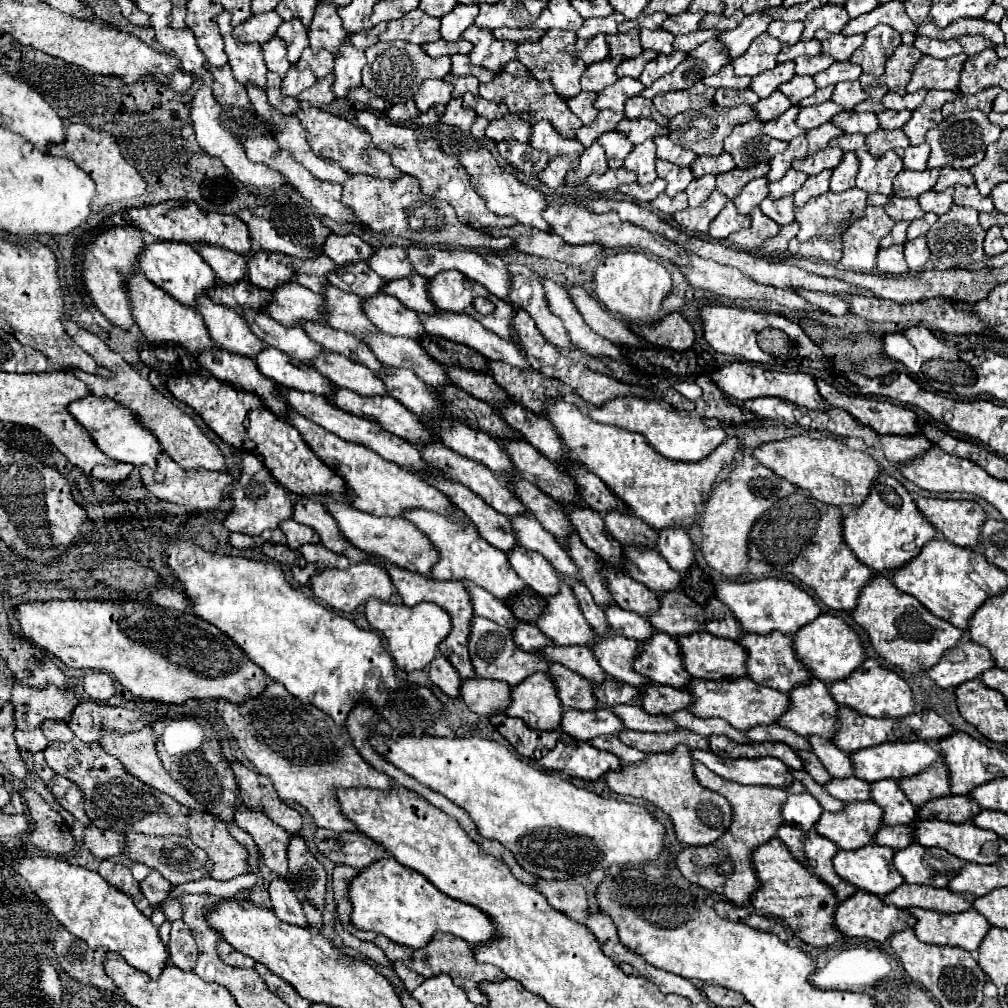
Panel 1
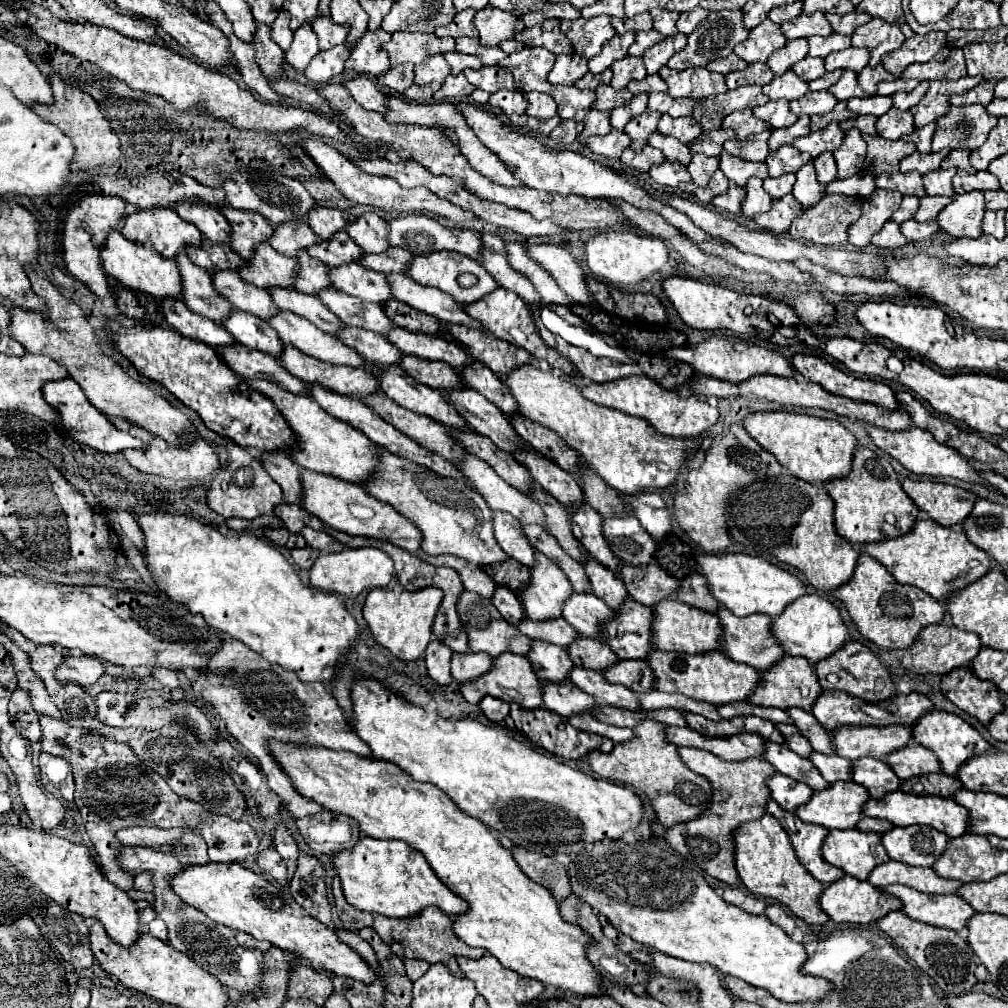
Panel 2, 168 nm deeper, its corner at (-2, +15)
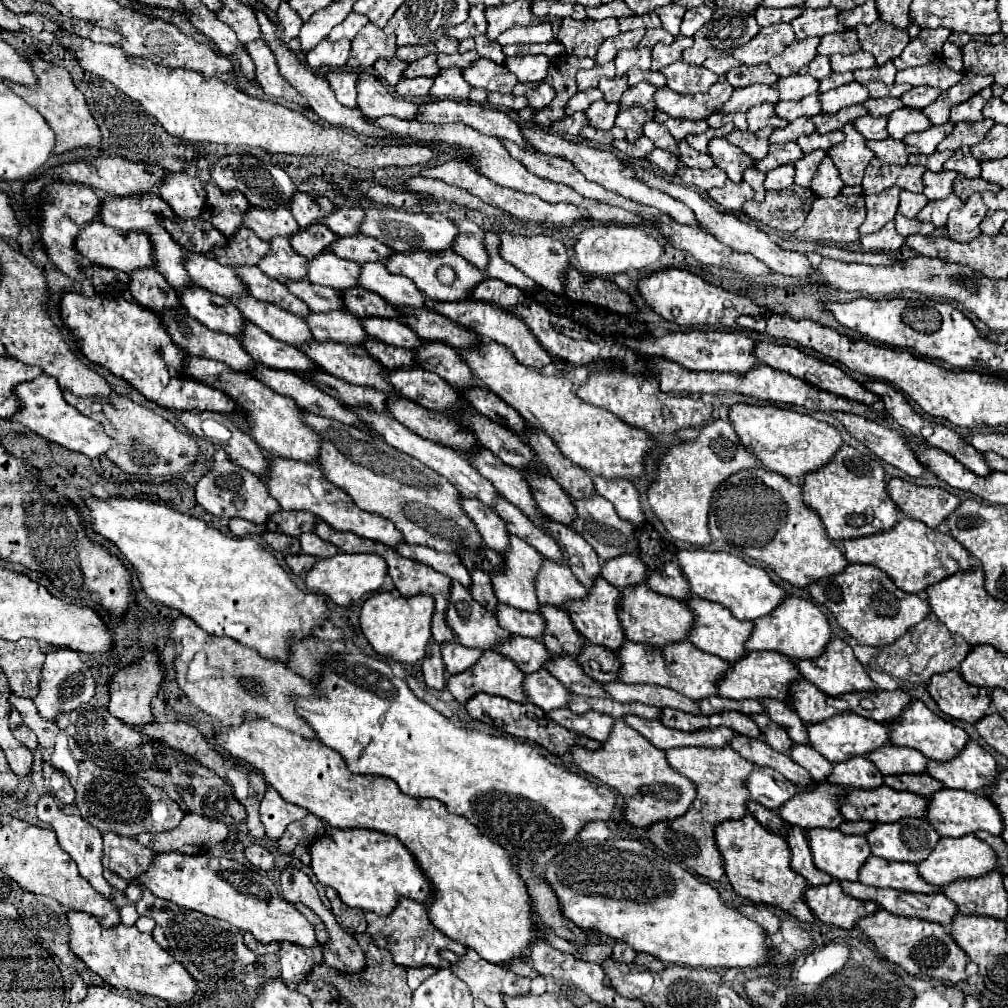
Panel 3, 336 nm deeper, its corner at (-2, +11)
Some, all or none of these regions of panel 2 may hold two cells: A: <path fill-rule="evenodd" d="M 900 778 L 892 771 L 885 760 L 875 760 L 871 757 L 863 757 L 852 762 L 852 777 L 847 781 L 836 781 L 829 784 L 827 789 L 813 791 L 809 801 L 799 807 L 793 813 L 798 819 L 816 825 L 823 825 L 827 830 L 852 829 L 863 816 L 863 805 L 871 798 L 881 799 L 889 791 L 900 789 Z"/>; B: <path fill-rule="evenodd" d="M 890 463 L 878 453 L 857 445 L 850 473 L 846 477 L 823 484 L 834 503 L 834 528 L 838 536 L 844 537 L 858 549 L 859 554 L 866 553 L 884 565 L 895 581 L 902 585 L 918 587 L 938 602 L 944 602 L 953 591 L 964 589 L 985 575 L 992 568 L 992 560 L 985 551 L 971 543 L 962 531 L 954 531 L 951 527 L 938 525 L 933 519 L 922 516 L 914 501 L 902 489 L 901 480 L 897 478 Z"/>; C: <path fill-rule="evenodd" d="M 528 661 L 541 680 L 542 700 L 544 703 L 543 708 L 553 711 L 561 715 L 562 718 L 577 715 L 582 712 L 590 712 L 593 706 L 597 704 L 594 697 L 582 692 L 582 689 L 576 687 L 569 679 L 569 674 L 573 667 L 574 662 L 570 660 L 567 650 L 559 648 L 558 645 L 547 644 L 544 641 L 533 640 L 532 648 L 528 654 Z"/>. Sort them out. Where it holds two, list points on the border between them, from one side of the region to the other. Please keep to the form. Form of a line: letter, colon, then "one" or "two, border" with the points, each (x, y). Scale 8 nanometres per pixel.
A: two, border (851, 780), (860, 784), (870, 798)
B: two, border (922, 516), (903, 534), (864, 542), (856, 547)
C: two, border (568, 678), (566, 677), (558, 683), (545, 679), (542, 681)

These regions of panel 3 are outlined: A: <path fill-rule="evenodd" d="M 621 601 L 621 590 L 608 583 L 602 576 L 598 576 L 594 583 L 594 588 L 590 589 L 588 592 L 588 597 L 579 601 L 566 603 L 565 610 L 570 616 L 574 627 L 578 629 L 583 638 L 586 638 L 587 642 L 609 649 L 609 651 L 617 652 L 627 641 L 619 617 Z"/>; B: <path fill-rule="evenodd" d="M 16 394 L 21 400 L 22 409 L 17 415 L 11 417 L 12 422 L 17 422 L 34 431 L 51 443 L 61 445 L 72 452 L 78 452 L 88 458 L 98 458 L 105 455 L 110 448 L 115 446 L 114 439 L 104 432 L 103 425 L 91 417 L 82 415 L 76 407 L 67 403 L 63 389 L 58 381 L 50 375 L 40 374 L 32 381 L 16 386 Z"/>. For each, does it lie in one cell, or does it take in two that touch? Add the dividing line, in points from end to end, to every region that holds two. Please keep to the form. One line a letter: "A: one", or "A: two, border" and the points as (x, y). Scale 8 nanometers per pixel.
A: one
B: one

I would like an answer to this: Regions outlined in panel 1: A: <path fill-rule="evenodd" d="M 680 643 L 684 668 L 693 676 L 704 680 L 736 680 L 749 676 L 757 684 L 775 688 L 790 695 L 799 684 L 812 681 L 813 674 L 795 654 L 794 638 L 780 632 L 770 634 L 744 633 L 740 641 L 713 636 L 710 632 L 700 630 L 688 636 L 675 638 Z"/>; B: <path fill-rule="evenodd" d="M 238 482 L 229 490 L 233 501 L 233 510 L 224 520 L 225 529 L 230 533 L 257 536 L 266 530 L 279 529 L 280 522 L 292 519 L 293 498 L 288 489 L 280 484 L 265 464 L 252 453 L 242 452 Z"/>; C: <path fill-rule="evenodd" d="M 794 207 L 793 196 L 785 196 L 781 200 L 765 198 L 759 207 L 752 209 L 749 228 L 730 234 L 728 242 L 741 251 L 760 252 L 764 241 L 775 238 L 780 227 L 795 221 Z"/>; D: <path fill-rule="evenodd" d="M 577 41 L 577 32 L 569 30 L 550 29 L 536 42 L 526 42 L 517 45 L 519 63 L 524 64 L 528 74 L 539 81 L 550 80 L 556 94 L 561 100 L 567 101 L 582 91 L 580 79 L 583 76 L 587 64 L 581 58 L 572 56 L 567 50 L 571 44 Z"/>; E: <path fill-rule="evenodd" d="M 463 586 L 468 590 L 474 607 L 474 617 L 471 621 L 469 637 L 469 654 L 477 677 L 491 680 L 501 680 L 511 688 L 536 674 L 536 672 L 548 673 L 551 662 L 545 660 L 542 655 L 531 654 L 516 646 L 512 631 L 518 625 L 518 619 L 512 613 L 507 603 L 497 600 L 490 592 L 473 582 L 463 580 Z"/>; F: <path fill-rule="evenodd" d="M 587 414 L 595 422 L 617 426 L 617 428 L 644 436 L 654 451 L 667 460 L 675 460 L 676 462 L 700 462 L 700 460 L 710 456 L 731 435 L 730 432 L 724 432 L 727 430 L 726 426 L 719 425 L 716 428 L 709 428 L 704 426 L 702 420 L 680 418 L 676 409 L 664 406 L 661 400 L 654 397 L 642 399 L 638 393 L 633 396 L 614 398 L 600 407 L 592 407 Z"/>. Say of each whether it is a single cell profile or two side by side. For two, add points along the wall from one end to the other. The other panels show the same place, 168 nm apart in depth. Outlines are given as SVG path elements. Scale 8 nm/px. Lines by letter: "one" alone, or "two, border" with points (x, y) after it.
A: two, border (739, 641), (746, 652), (745, 665), (748, 675)
B: one
C: two, border (759, 206), (759, 209), (767, 217), (780, 226)
D: one
E: two, border (475, 616), (482, 615), (500, 625), (504, 625), (511, 631)
F: one

